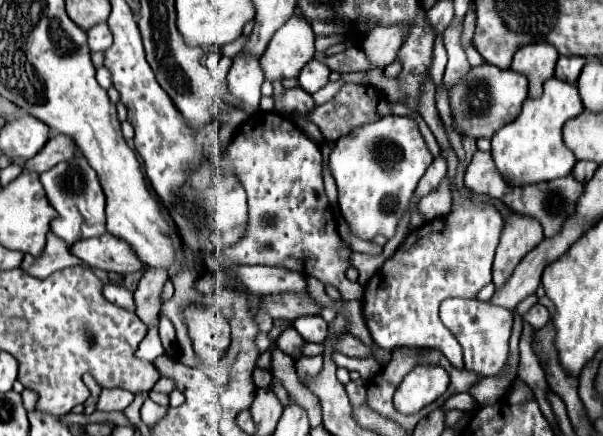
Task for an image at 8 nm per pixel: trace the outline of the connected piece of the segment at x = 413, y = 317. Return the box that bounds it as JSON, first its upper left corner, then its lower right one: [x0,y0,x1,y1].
[362,205,502,369]

